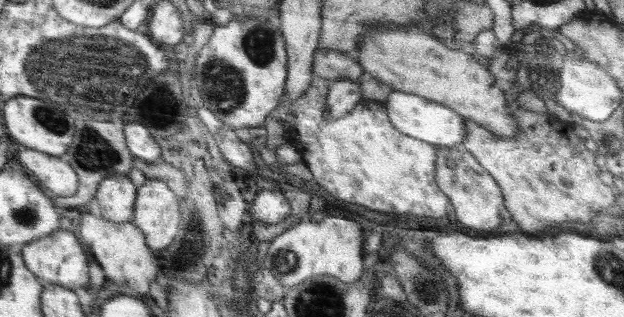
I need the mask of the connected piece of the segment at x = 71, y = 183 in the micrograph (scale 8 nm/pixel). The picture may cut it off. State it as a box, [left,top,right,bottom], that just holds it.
[18,149,79,196]

